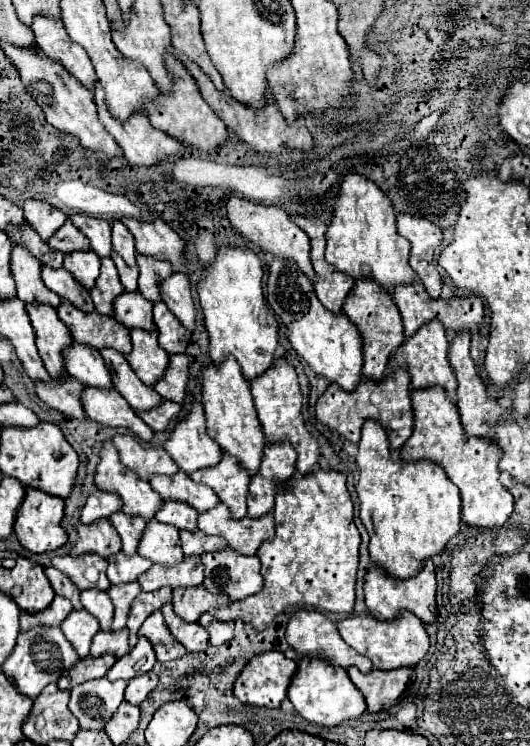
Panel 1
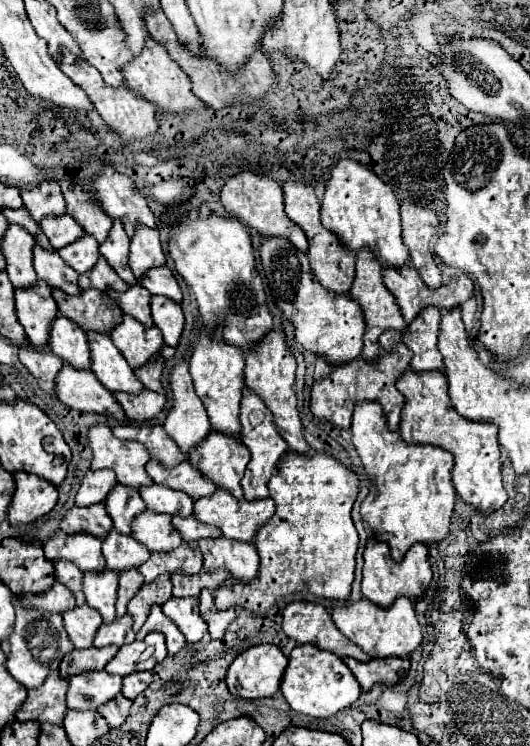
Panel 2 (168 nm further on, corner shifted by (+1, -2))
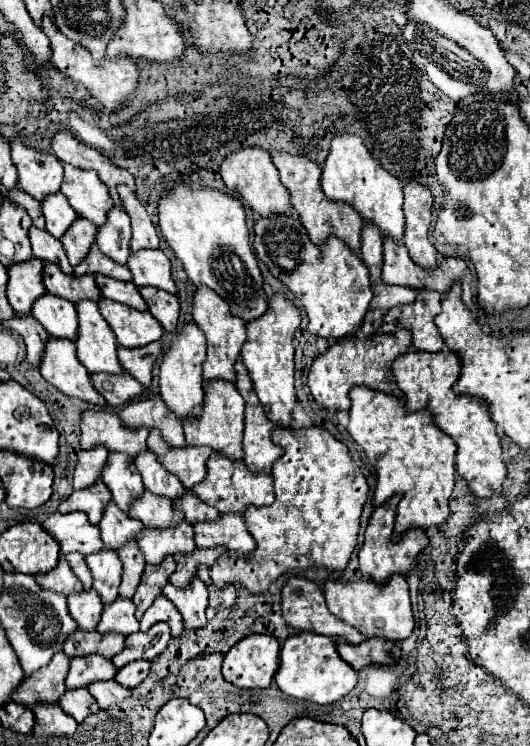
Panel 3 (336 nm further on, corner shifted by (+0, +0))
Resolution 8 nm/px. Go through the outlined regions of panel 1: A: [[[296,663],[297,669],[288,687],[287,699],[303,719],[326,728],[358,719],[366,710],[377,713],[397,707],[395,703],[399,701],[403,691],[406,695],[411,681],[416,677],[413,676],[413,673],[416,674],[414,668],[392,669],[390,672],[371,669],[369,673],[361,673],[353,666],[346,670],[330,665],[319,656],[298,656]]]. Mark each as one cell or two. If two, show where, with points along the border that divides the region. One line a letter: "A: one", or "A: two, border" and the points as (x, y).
A: two, border (346, 670), (349, 679), (361, 693), (368, 709)

